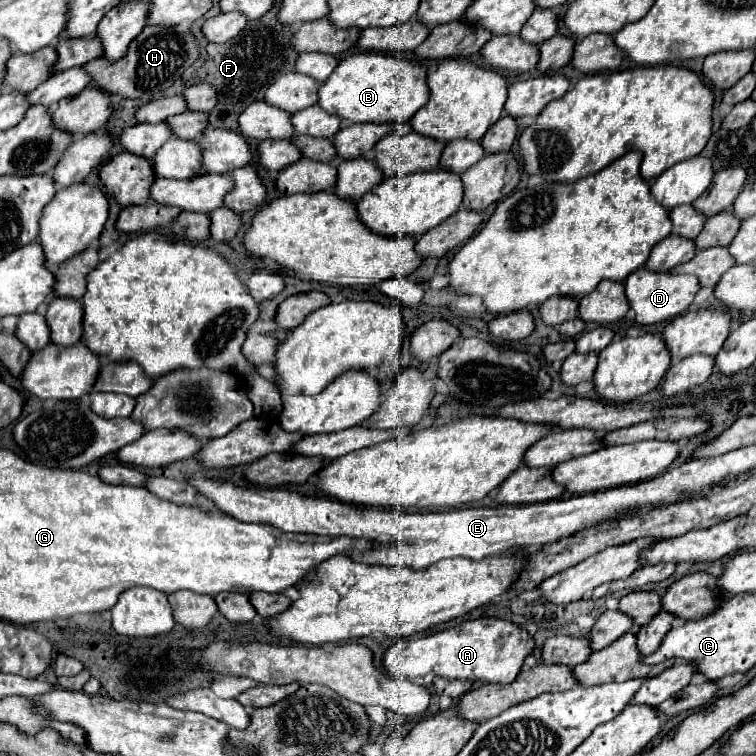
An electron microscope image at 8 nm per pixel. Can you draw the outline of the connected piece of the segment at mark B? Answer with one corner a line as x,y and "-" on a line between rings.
356,52
340,60
318,94
318,104
328,114
344,118
346,124
408,122
428,100
426,66
402,54

